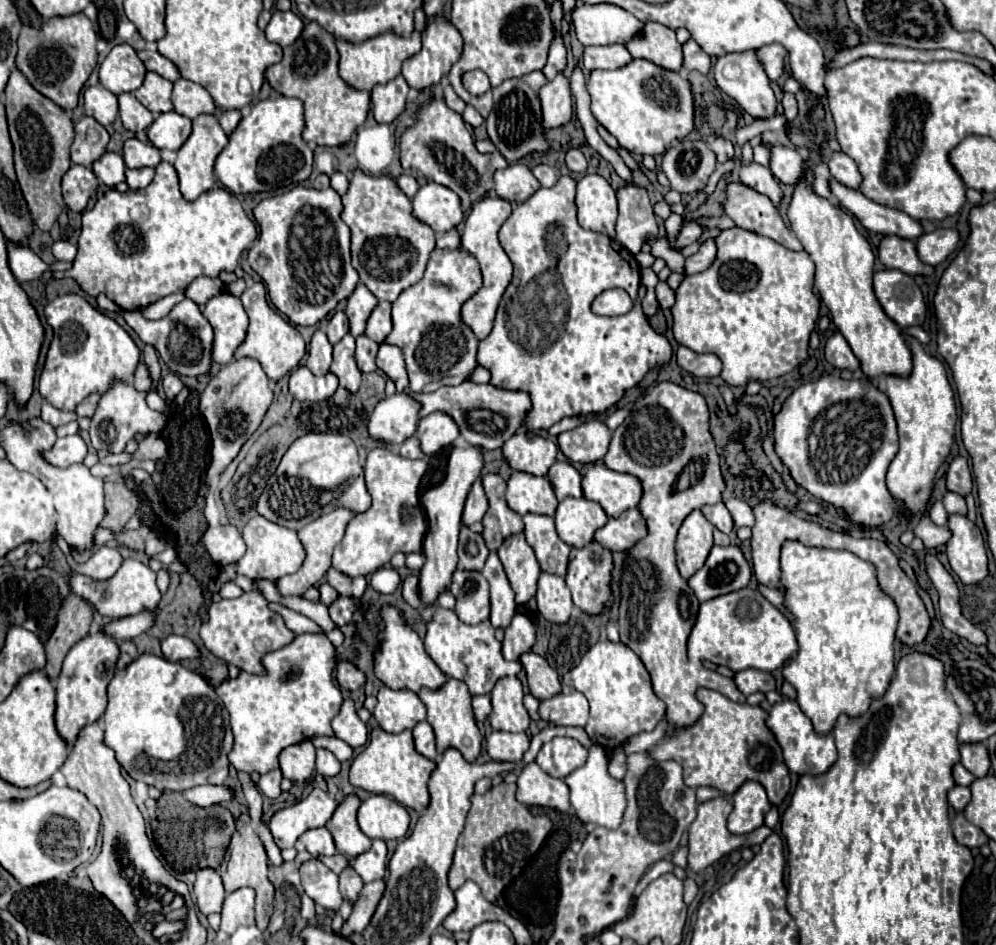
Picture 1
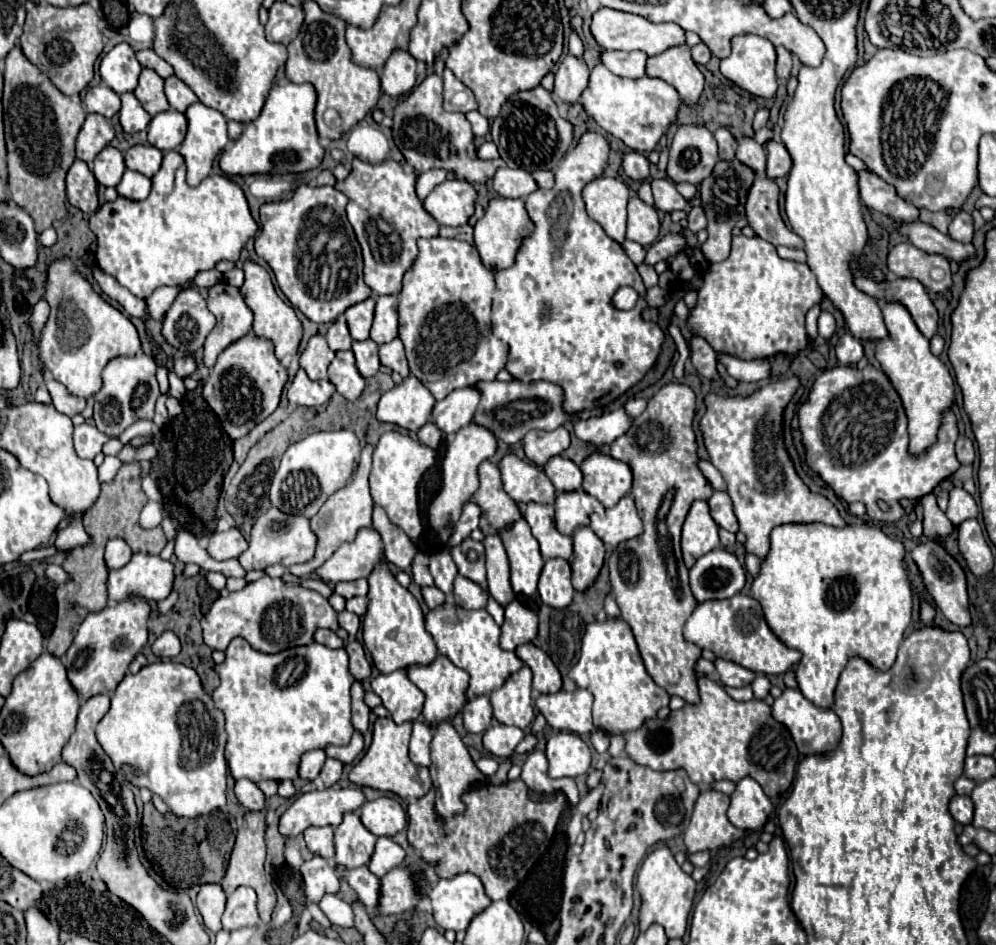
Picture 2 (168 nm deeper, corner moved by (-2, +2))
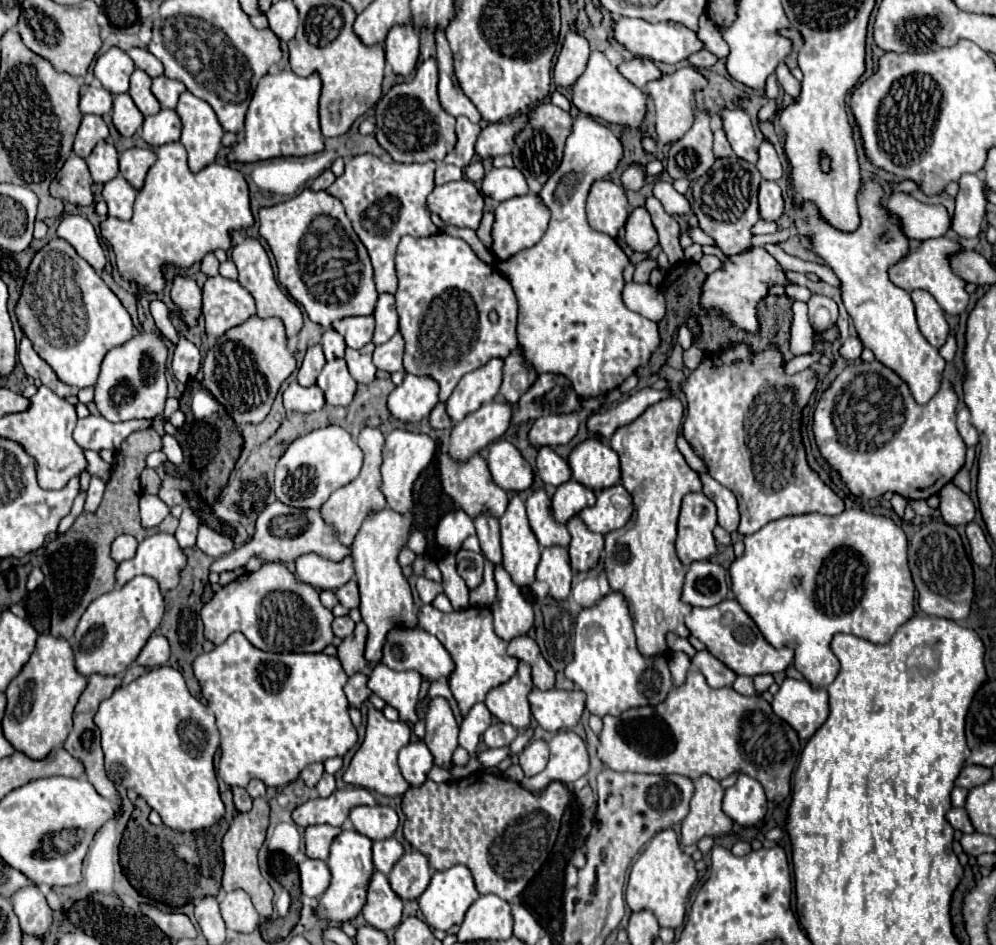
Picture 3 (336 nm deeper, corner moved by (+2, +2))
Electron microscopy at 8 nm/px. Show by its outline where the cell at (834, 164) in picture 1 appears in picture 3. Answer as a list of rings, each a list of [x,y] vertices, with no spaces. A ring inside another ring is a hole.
[[[894,192],[886,206],[900,218],[904,234],[918,242],[944,236],[952,224],[950,214],[942,204],[922,204],[904,192]]]

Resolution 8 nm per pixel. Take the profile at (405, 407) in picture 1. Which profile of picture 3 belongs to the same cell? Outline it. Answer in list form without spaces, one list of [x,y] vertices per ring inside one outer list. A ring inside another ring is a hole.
[[[406,374],[404,382],[388,396],[388,410],[404,422],[420,422],[438,404],[438,382],[430,376]]]

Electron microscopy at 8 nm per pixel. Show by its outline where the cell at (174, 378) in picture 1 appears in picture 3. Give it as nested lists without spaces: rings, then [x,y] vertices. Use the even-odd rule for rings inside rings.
[[[180,336],[174,358],[172,358],[172,372],[174,372],[176,380],[180,380],[184,384],[188,380],[192,380],[200,370],[200,360],[202,360],[202,356],[200,356],[198,348],[192,342],[188,342],[184,336]]]

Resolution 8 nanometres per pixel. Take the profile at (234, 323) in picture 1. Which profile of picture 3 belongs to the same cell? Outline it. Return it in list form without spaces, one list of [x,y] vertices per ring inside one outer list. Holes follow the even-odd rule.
[[[220,274],[210,276],[204,282],[202,296],[206,332],[214,336],[224,334],[224,330],[238,326],[256,312],[252,294],[244,286],[240,286],[238,280],[228,280]]]

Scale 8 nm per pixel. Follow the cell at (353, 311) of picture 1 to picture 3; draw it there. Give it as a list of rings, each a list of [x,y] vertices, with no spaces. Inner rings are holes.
[[[352,316],[342,318],[334,324],[334,328],[344,336],[348,348],[364,348],[368,342],[372,342],[374,336],[374,318],[372,316]]]

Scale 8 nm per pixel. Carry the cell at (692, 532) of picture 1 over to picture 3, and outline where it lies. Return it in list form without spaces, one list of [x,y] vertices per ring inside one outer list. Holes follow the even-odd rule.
[[[702,492],[686,494],[682,500],[682,510],[677,523],[676,554],[684,566],[696,562],[696,560],[708,560],[716,554],[716,540],[712,536],[712,530],[716,526],[716,506],[710,498],[706,498]]]

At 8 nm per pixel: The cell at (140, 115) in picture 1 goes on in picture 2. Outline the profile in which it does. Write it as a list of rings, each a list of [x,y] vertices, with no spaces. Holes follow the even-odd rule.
[[[126,92],[122,96],[122,108],[120,108],[118,116],[120,116],[120,124],[122,124],[124,132],[128,132],[128,134],[144,130],[148,126],[148,122],[152,120],[152,116],[144,110],[144,106],[138,102],[138,98],[132,92]]]

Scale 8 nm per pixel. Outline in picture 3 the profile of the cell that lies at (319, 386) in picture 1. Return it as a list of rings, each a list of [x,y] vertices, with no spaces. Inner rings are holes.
[[[290,382],[284,390],[284,408],[292,412],[314,412],[324,408],[324,392],[318,386],[302,388],[298,382]]]

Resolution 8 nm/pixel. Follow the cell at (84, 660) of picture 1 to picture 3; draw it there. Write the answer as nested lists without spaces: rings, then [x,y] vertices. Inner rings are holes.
[[[144,574],[134,576],[124,586],[116,586],[114,590],[102,594],[88,606],[76,628],[72,640],[76,668],[84,676],[124,674],[140,654],[150,634],[158,628],[162,616],[164,616],[164,596],[160,592],[158,582],[150,576]]]

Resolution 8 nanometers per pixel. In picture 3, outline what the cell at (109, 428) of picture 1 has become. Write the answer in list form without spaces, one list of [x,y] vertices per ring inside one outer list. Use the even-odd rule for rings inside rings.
[[[136,332],[128,342],[112,348],[102,362],[102,370],[96,382],[94,402],[104,418],[110,422],[126,422],[140,418],[156,418],[164,410],[168,396],[166,382],[168,346],[160,332]]]

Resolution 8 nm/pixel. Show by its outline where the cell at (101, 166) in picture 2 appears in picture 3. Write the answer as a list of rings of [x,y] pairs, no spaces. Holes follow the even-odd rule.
[[[98,142],[92,154],[86,158],[92,180],[106,184],[108,180],[116,178],[118,174],[118,152],[112,144],[108,142]]]

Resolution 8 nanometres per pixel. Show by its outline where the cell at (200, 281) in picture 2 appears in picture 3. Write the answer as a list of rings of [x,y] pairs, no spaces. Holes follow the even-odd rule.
[[[210,252],[210,254],[204,256],[204,260],[202,260],[202,272],[206,276],[216,276],[218,274],[218,266],[220,266],[220,262],[216,260],[214,252]]]

